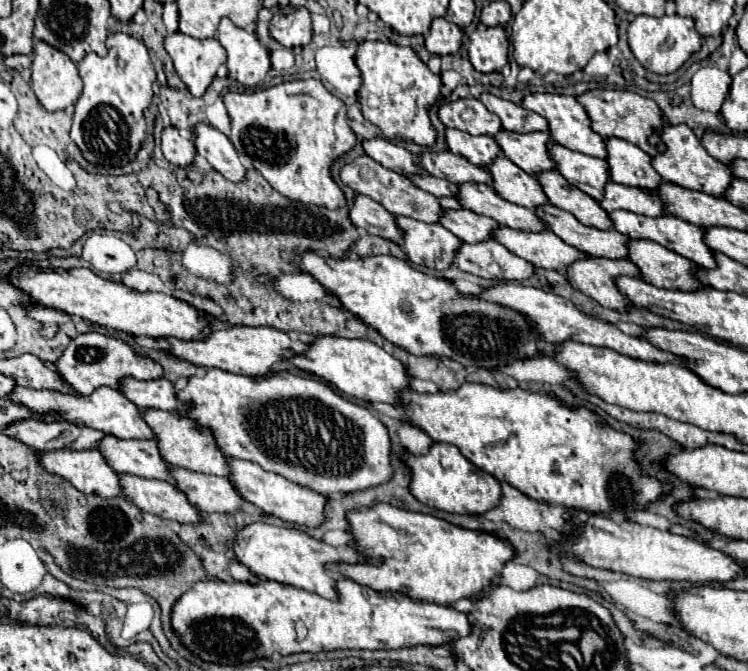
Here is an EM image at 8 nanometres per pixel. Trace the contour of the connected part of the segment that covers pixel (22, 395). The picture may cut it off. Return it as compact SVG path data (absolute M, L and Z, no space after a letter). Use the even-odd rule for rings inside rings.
M16 386L12 394L8 396L10 402L16 402L20 406L28 406L28 410L36 414L60 414L62 420L74 424L74 426L88 426L96 428L100 432L118 436L118 438L140 438L150 440L154 438L148 424L140 418L140 410L126 400L118 390L112 390L108 386L100 386L100 390L94 390L90 396L72 396L72 394L56 394L56 390L32 390L24 386Z

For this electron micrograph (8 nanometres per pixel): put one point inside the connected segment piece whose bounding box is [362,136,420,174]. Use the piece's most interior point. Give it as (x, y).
(391, 156)

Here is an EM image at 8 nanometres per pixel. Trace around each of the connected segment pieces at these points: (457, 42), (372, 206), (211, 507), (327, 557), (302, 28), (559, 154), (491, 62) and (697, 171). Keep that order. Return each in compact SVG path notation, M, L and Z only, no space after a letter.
M434 18L426 34L426 48L428 52L440 56L454 54L462 46L462 36L464 32L456 24L448 22L446 18Z
M362 194L354 196L348 218L352 218L352 224L358 230L364 230L368 234L376 234L392 242L398 242L402 238L402 232L396 226L394 216L368 196L362 196Z
M176 468L176 488L184 490L184 494L188 494L188 502L192 502L200 512L232 514L242 506L242 498L228 478Z
M254 522L254 524L238 530L236 540L234 540L234 556L242 566L246 566L250 572L254 572L260 578L290 584L290 586L314 592L314 594L330 598L330 600L336 600L338 594L334 590L334 578L324 570L324 564L326 562L358 562L360 560L360 554L350 546L334 548L320 540L314 540L306 532L278 528L278 526L264 524L264 522Z
M292 4L278 8L278 12L270 20L270 36L288 48L308 44L312 38L310 12L302 6Z
M556 142L548 146L548 154L556 158L556 172L560 172L572 186L580 188L594 200L604 196L604 184L610 180L608 164L604 160L568 150Z
M478 26L470 34L468 58L478 72L500 72L508 62L508 36L502 26Z
M668 124L662 130L654 132L648 138L648 142L652 142L652 146L660 144L660 142L666 146L664 152L658 152L658 154L652 156L654 170L666 182L672 182L672 184L678 184L678 186L684 186L684 188L690 188L690 190L700 190L700 192L706 192L706 194L712 194L712 196L722 196L724 190L728 188L728 184L732 182L732 172L728 170L728 166L724 166L722 162L714 160L704 150L704 146L694 136L694 132L684 124L676 124L676 126Z

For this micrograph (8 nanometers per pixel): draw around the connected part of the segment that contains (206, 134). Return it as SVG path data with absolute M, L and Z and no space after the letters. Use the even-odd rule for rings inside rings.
M198 122L194 126L192 142L198 154L204 156L212 164L212 168L218 170L222 176L226 176L232 182L244 180L246 168L240 164L240 158L226 134L222 134L214 126Z

